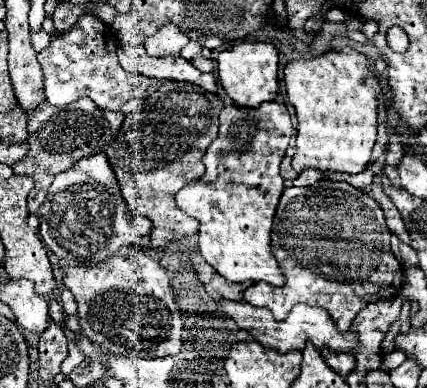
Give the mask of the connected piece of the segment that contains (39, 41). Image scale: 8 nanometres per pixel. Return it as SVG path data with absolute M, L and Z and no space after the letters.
M42 29L40 31L30 31L32 46L34 50L39 53L45 49L51 42L51 37Z

